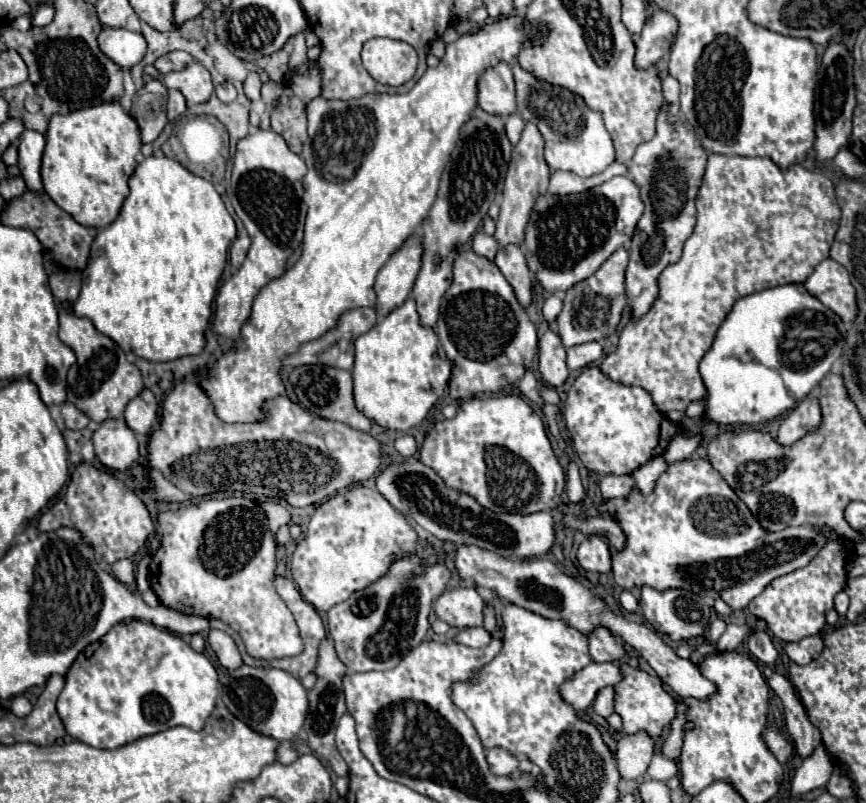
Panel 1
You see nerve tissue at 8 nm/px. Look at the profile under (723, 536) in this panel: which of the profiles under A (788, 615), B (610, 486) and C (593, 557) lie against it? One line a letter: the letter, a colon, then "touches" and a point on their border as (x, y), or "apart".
A: touches (792, 571)
B: touches (619, 498)
C: touches (610, 563)

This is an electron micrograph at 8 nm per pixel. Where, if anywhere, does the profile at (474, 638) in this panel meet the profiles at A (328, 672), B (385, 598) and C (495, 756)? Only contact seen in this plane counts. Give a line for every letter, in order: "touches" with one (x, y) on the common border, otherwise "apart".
A: apart
B: apart
C: apart

